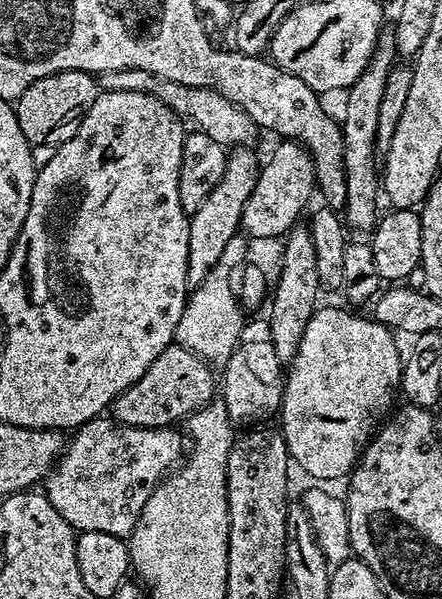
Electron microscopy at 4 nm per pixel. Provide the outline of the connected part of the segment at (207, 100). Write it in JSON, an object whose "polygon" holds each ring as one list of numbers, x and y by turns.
{"polygon":[[120,68,119,70,104,71,97,75,96,81,102,90,108,92,144,92,164,100,168,108,172,108,179,116,191,118,201,133,209,136,216,144,227,148,233,148,239,144,249,143,250,137,256,133,254,121,232,100,220,96,220,92,211,90,208,86,185,86,176,84,172,80,164,80,152,72,146,72,144,68]]}

